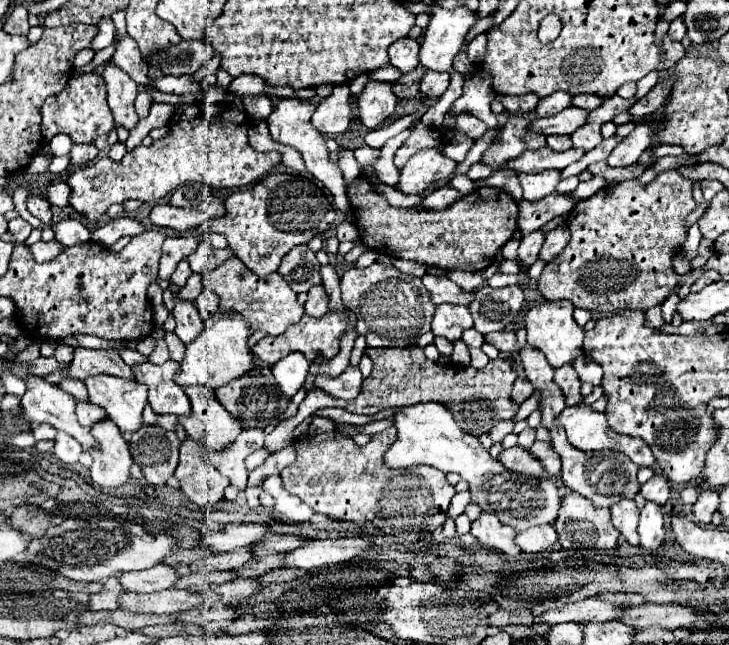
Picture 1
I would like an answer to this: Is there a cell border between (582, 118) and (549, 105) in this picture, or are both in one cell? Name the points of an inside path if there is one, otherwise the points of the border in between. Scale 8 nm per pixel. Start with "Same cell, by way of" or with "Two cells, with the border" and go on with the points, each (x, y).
Two cells, with the border (534, 116), (555, 116), (556, 114), (562, 112), (562, 110), (568, 109), (572, 105)

